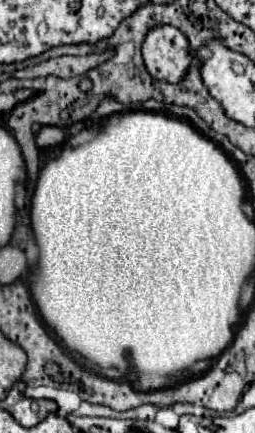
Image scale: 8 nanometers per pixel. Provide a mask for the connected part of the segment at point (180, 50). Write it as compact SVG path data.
M173 25L153 27L143 41L143 61L145 61L147 71L159 81L169 81L169 83L181 81L181 77L187 73L187 67L191 63L191 53L187 51L187 47L189 47L187 39Z

